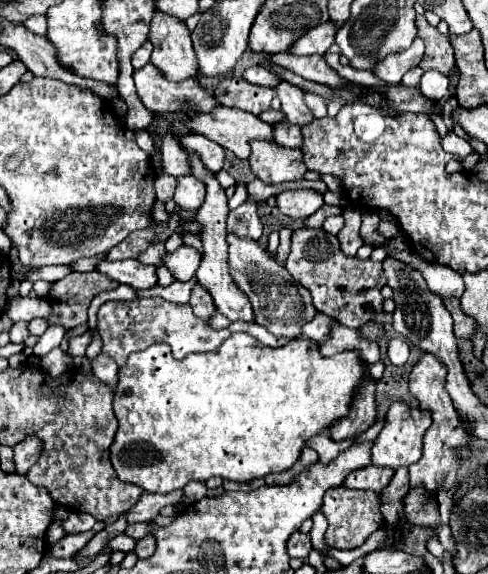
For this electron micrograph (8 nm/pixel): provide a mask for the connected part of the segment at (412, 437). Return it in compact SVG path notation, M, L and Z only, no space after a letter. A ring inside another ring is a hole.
M402 401L392 403L386 413L386 425L380 431L378 439L374 441L372 463L380 465L380 467L392 467L392 469L398 469L402 465L406 465L406 467L412 465L414 461L418 461L422 457L422 437L430 425L432 425L430 411L410 407Z

